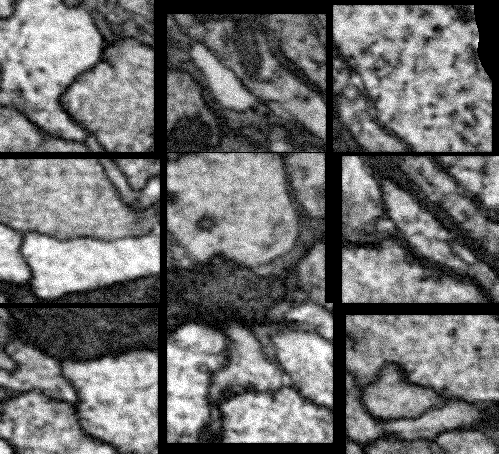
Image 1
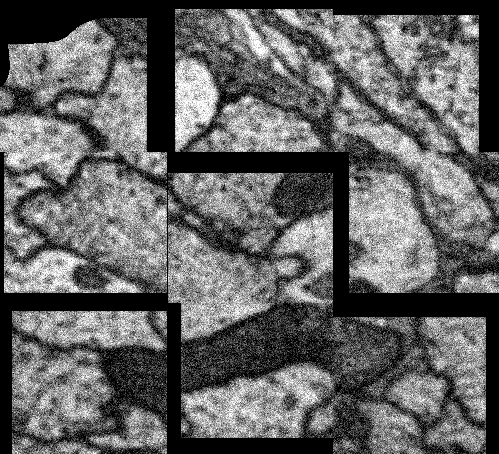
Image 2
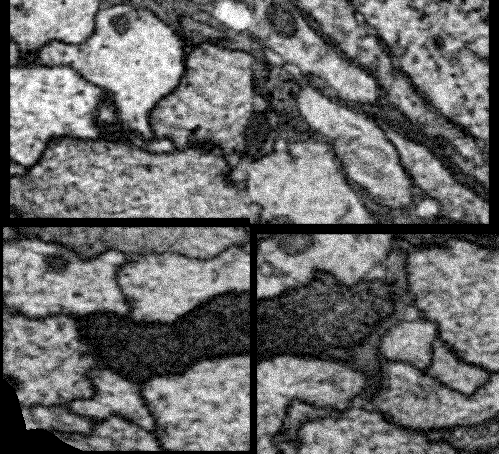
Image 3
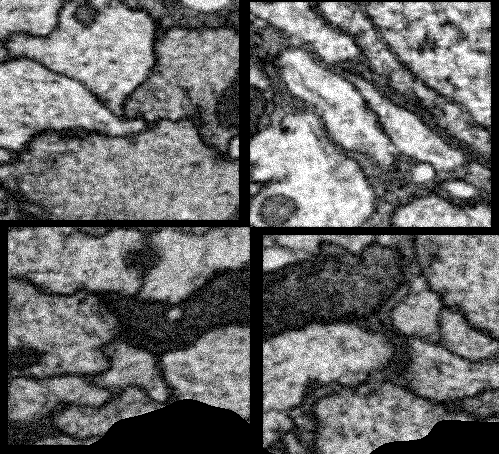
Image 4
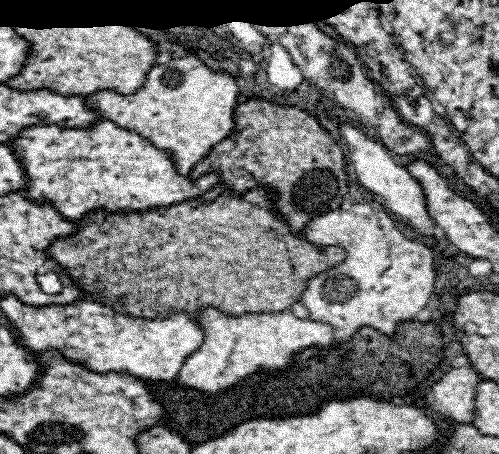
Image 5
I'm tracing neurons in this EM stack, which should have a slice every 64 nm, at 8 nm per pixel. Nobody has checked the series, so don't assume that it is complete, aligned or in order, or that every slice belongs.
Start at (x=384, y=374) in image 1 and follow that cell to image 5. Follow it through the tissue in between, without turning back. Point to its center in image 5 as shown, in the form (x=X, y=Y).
(x=495, y=414)

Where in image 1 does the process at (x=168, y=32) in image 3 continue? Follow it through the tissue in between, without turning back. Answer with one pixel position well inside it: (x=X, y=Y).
(x=43, y=47)

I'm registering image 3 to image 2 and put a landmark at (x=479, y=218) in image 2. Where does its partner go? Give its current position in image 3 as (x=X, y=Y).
(x=405, y=186)

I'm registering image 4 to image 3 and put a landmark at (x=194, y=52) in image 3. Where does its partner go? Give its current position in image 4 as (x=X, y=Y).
(x=159, y=40)

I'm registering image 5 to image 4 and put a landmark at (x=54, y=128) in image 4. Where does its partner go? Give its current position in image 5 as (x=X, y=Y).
(x=108, y=194)

